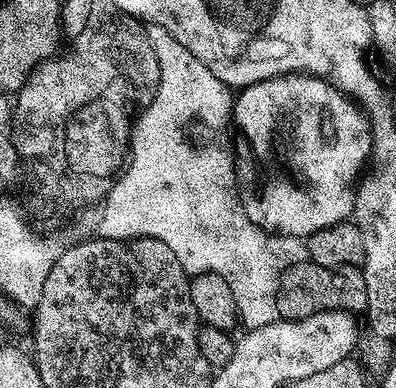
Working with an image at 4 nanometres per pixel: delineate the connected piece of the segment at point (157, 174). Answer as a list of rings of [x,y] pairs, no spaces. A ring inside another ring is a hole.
[[[147,25],[150,46],[158,58],[160,81],[156,87],[156,97],[143,110],[144,120],[136,130],[136,157],[124,183],[116,181],[102,201],[104,213],[100,216],[99,235],[105,240],[137,240],[140,236],[158,238],[174,250],[174,258],[182,266],[200,266],[200,228],[202,244],[212,244],[212,262],[216,262],[213,273],[218,274],[230,286],[234,302],[240,311],[239,323],[251,330],[270,326],[280,319],[276,305],[276,291],[280,285],[280,272],[276,268],[276,256],[268,245],[269,233],[263,232],[250,218],[240,200],[236,188],[236,160],[232,157],[232,136],[228,127],[233,127],[233,89],[222,83],[186,46],[182,46],[162,26]],[[184,212],[188,212],[188,222],[198,228],[198,238],[192,242],[192,252],[184,258],[184,232],[172,234],[174,230],[184,230]]]

